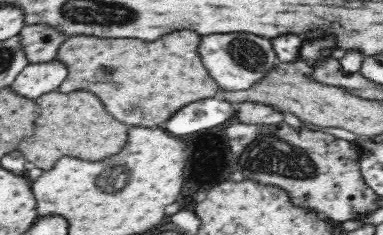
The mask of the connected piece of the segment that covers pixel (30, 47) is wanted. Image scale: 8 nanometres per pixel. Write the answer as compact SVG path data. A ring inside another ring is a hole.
M45 23L24 26L19 36L29 63L44 63L56 59L60 45L68 39L68 35Z

